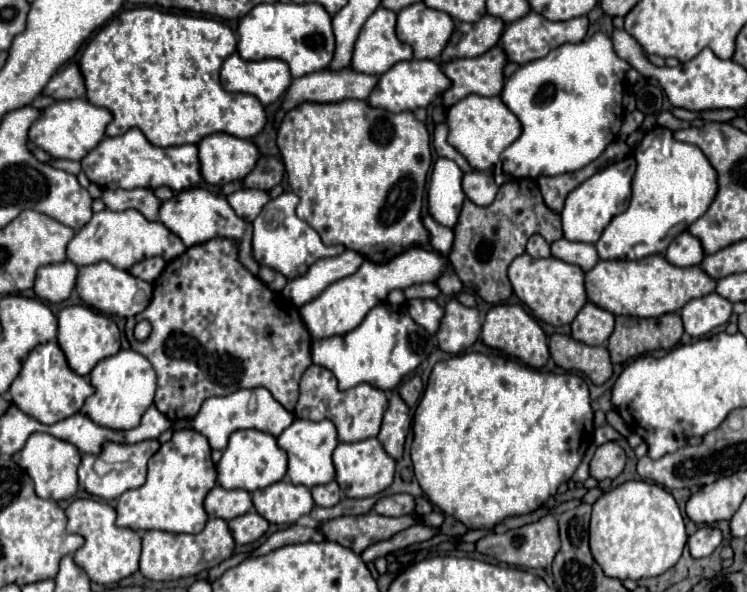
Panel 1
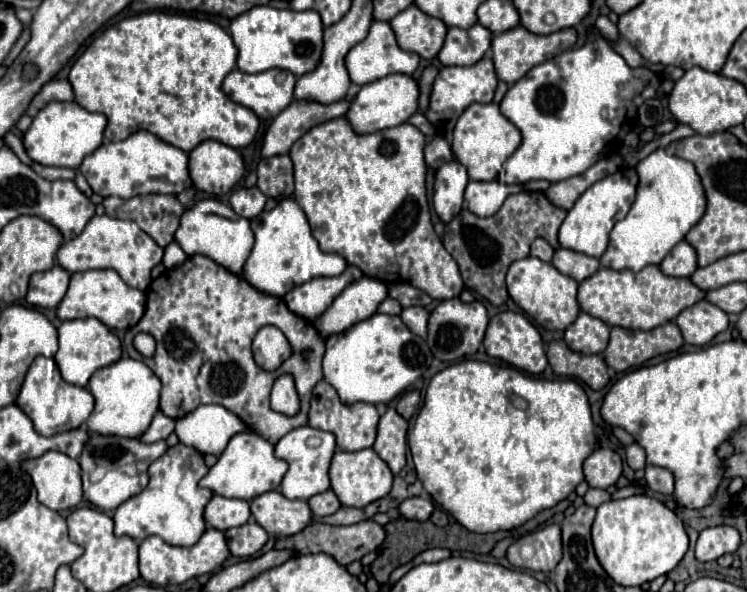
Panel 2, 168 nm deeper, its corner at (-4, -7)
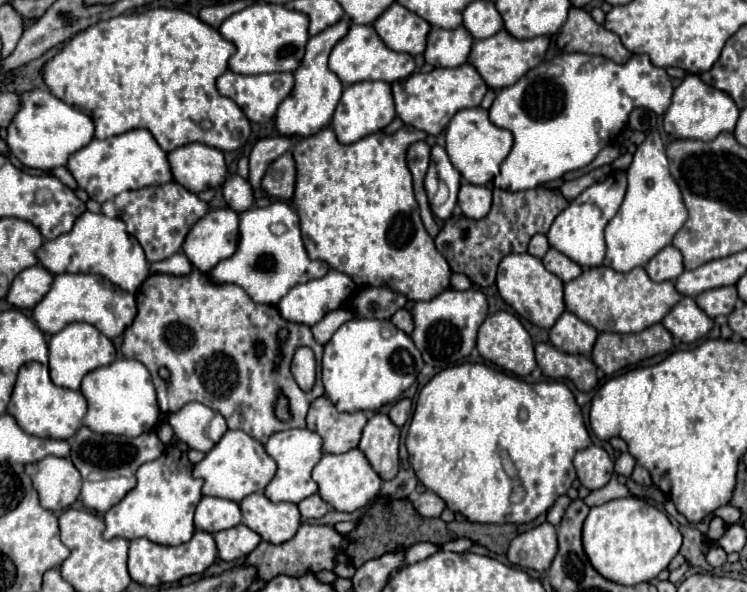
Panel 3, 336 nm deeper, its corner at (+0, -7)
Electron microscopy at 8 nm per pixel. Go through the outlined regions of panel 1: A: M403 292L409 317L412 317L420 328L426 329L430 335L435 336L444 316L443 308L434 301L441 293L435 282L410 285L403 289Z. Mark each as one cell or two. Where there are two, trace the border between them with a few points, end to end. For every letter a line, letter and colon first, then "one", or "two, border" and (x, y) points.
A: two, border (405, 300), (409, 298), (431, 298), (433, 300)

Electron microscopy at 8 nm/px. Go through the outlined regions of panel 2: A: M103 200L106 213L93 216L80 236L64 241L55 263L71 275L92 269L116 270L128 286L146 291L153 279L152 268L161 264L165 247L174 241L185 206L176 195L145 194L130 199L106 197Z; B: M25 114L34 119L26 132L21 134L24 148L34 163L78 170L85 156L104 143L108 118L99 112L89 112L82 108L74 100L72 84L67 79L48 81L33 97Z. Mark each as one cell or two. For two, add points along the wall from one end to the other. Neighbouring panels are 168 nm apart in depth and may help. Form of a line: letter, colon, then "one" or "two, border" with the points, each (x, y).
A: two, border (105, 213), (111, 217), (135, 221), (157, 243), (164, 247)
B: two, border (74, 100), (49, 101), (32, 116)

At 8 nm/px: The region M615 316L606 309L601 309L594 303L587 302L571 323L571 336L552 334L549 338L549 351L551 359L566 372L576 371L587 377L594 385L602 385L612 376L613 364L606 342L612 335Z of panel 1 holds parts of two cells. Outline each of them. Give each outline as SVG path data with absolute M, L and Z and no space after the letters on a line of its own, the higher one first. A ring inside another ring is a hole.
M587 302L571 323L571 336L589 346L605 346L612 335L615 316Z
M552 334L548 338L551 359L566 372L581 373L597 386L606 383L612 376L613 364L606 345L585 345L564 334Z

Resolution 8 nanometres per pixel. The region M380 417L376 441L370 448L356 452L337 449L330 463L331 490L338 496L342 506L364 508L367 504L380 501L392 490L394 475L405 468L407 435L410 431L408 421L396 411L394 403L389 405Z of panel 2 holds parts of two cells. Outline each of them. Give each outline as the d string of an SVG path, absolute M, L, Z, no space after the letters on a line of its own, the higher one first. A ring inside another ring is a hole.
M394 403L389 405L385 414L380 417L376 441L371 446L384 460L393 475L405 468L407 453L407 435L410 431L408 421L396 411Z
M372 447L356 452L338 448L330 463L329 476L331 490L338 496L342 506L352 508L364 508L371 502L380 501L392 490L394 482L392 470Z

